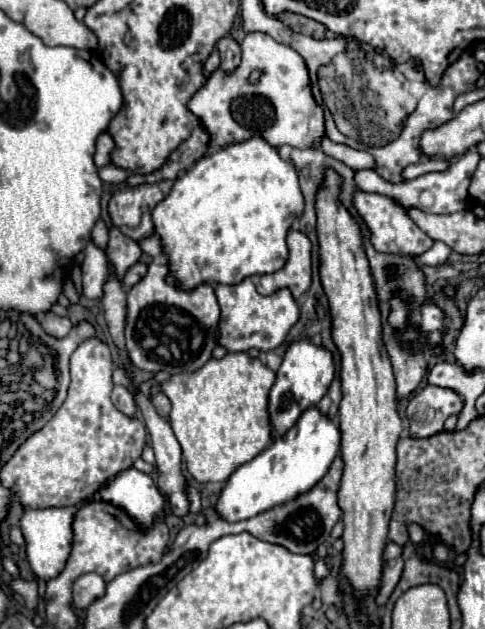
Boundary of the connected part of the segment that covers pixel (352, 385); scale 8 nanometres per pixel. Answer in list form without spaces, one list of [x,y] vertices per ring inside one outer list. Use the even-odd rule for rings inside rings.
[[[329,172],[317,194],[317,236],[321,258],[321,284],[329,298],[333,320],[333,340],[341,352],[343,400],[339,406],[341,456],[345,462],[339,506],[343,510],[343,574],[349,578],[357,596],[379,588],[383,568],[383,548],[389,532],[395,502],[395,446],[403,424],[397,414],[393,370],[381,344],[381,314],[367,256],[361,246],[361,232],[355,218],[337,200],[337,176]]]

